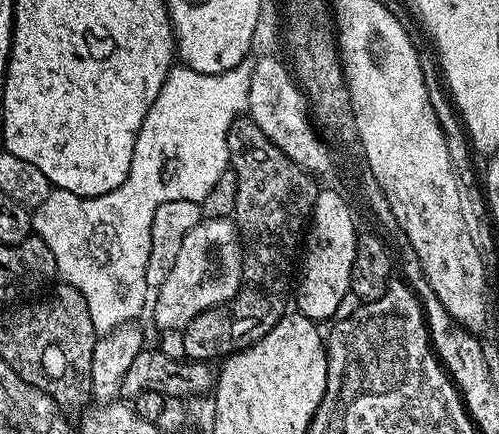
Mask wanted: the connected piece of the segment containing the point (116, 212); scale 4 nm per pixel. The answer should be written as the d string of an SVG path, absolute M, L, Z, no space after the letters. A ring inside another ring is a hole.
M248 60L238 63L234 68L230 68L221 74L203 74L202 72L194 72L189 66L183 64L173 65L171 72L168 73L166 80L162 84L162 92L158 92L158 100L154 100L154 104L150 104L150 112L146 112L146 120L142 120L142 128L138 132L138 140L134 144L134 160L130 160L130 172L123 184L118 188L114 188L114 192L106 192L102 196L94 196L93 198L74 196L74 192L54 188L46 196L46 200L42 200L42 204L35 207L32 214L32 228L35 237L41 238L46 244L46 248L50 248L50 252L54 252L57 275L67 285L78 288L78 292L82 292L82 296L90 310L90 320L94 324L97 335L106 335L122 324L139 319L138 316L140 309L144 306L144 301L146 301L145 306L149 301L150 288L146 284L146 260L150 260L150 224L154 220L156 209L170 200L182 200L183 198L200 203L206 194L210 192L210 188L217 183L218 176L221 176L224 170L229 169L228 133L237 118L241 117L248 109L251 75L252 62Z

